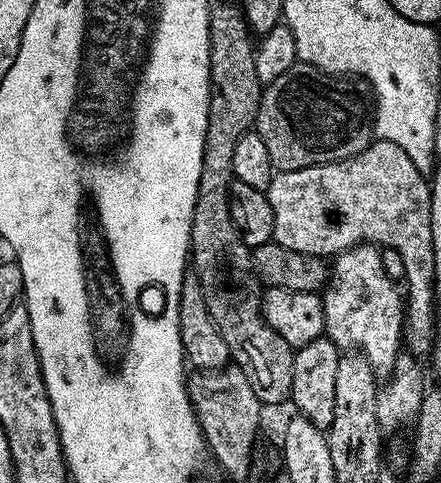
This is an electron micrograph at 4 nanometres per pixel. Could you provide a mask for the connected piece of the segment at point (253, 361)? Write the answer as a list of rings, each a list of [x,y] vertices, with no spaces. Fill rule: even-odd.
[[[213,3],[210,7],[210,110],[202,154],[202,178],[198,178],[198,198],[194,202],[192,215],[190,268],[196,280],[202,285],[206,310],[210,310],[214,326],[218,326],[222,338],[226,338],[229,357],[245,372],[261,403],[270,406],[280,404],[283,400],[287,401],[292,395],[294,349],[286,342],[286,338],[282,338],[282,334],[278,334],[278,330],[274,330],[264,320],[262,285],[252,266],[252,249],[246,246],[238,226],[234,226],[234,218],[230,218],[228,187],[234,179],[234,146],[238,143],[238,138],[242,138],[242,134],[253,131],[262,91],[256,69],[256,44],[253,33],[244,21],[243,11],[235,3],[232,4]]]

